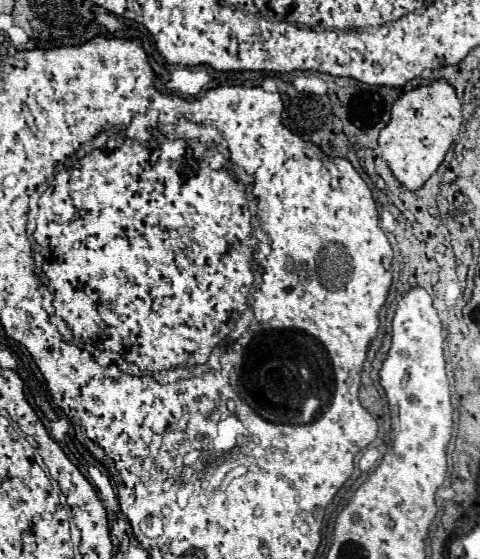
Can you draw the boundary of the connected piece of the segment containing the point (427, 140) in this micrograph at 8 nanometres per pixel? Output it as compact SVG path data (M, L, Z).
M444 78L434 80L428 86L418 86L402 94L392 106L392 118L378 138L382 158L406 188L418 190L444 160L460 124L460 100Z

